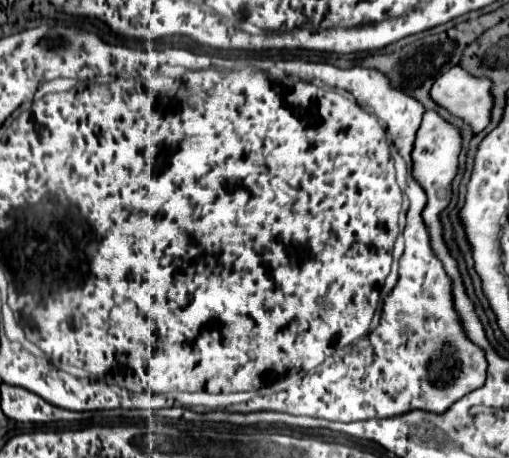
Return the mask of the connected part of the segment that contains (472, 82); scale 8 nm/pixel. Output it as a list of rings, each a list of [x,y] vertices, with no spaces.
[[[456,65],[438,77],[430,89],[430,97],[454,117],[466,121],[474,133],[480,133],[490,121],[490,85],[490,81],[472,77]]]

